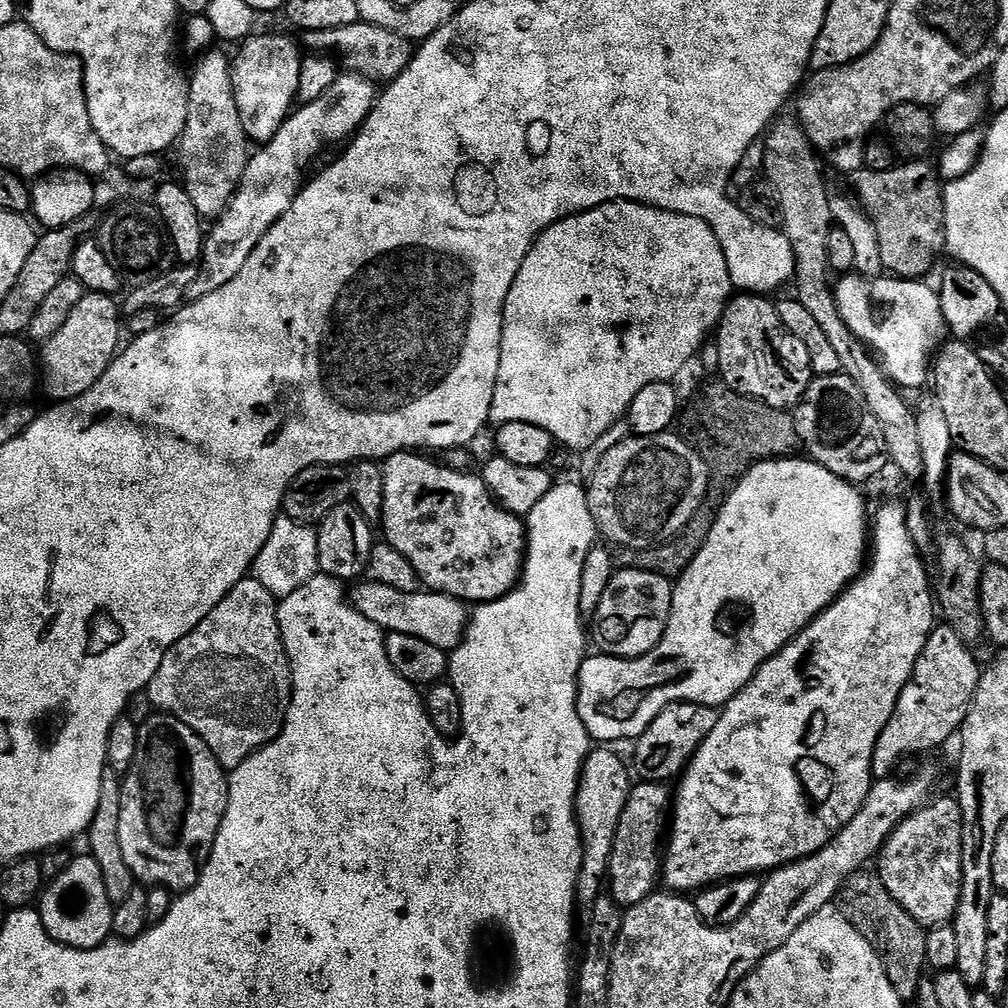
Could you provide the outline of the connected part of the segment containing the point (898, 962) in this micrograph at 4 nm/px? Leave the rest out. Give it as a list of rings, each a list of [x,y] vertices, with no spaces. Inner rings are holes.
[[[861,870],[853,874],[840,887],[838,907],[841,914],[855,926],[870,942],[870,946],[884,964],[886,978],[890,978],[890,986],[894,986],[894,994],[898,994],[901,1002],[915,1001],[920,981],[925,979],[926,965],[926,929],[918,923],[886,890],[875,871]]]

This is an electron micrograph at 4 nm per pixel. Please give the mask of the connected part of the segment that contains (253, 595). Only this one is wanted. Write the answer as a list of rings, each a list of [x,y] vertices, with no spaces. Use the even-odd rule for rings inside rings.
[[[251,578],[240,580],[238,586],[234,586],[234,590],[230,590],[230,594],[226,594],[226,598],[222,598],[222,602],[218,602],[218,606],[214,606],[214,610],[210,610],[210,614],[206,614],[206,618],[202,618],[202,622],[198,622],[198,626],[194,630],[190,630],[190,634],[186,634],[186,638],[182,638],[174,646],[170,646],[166,658],[162,658],[162,666],[158,666],[158,674],[154,674],[154,678],[146,689],[153,709],[176,716],[182,722],[186,722],[186,726],[190,726],[190,730],[197,732],[206,742],[206,746],[210,746],[210,750],[218,758],[221,768],[225,770],[242,766],[242,762],[250,759],[258,749],[265,748],[271,740],[278,738],[278,734],[284,728],[284,719],[292,701],[292,668],[288,665],[288,655],[284,649],[282,634],[278,626],[277,607],[277,597],[272,596],[270,590],[266,590],[266,586],[262,586],[262,582]]]

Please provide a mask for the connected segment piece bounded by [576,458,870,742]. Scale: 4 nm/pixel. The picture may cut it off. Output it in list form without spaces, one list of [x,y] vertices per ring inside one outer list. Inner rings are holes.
[[[800,459],[763,460],[762,463],[755,464],[741,480],[736,481],[731,491],[727,493],[727,495],[729,494],[728,501],[716,512],[716,520],[712,523],[710,538],[706,538],[706,546],[702,546],[702,550],[698,550],[694,562],[690,562],[688,569],[675,581],[668,625],[658,646],[654,646],[654,650],[629,660],[607,654],[589,655],[584,659],[580,667],[580,676],[576,680],[578,682],[578,708],[582,722],[593,741],[628,740],[628,742],[635,742],[646,730],[646,726],[650,726],[650,722],[654,722],[654,718],[658,718],[658,714],[662,714],[662,710],[666,706],[676,704],[680,700],[705,704],[711,708],[720,708],[729,704],[747,686],[750,678],[754,678],[756,671],[769,658],[779,654],[819,612],[825,612],[848,589],[848,585],[859,577],[865,567],[866,549],[870,544],[870,508],[868,512],[867,506],[864,505],[864,496],[860,493],[863,491],[857,485],[849,484],[848,481],[830,474],[830,470],[826,470],[815,460]]]

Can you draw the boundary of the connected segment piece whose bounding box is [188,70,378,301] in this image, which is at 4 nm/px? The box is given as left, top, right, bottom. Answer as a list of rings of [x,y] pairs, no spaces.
[[[351,70],[345,71],[336,79],[334,86],[322,94],[322,98],[309,104],[300,104],[280,127],[278,134],[274,134],[270,142],[259,145],[249,155],[248,165],[234,198],[226,210],[215,217],[213,224],[216,225],[207,229],[204,255],[188,291],[189,301],[214,294],[214,290],[226,286],[226,282],[231,282],[242,271],[242,266],[246,266],[250,254],[254,254],[258,242],[262,242],[266,233],[280,221],[280,216],[290,210],[300,193],[305,179],[300,168],[310,167],[312,159],[323,150],[324,144],[336,144],[344,139],[347,141],[368,117],[376,104],[377,95],[377,85],[368,77]]]

